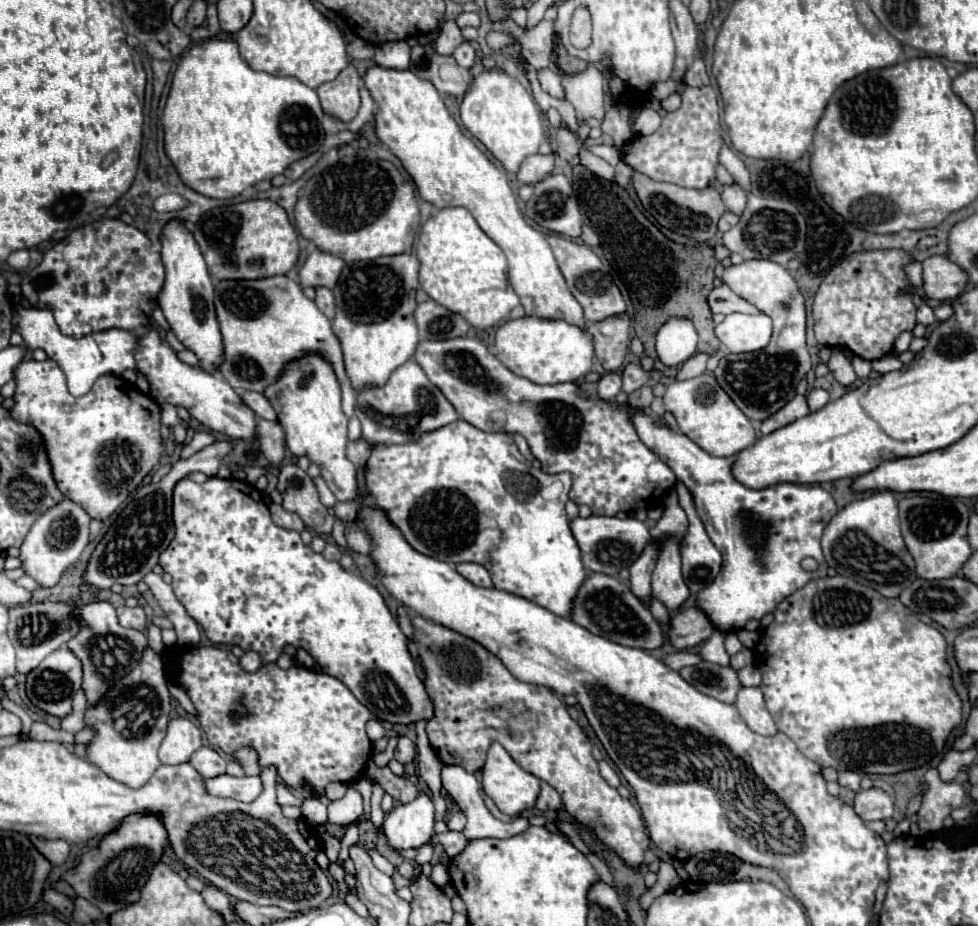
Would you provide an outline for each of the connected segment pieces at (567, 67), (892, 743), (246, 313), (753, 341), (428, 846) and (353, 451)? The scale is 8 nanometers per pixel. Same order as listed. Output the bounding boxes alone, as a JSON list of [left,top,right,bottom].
[[553,34,587,76],[753,576,961,774],[215,276,355,416],[715,314,771,356],[415,840,433,876],[347,440,371,468]]

